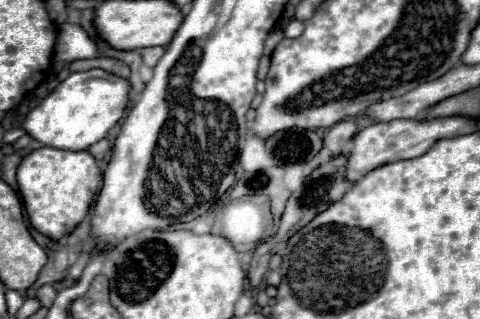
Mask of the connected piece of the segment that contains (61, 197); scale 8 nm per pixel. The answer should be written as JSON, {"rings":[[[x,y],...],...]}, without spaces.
{"rings":[[[43,146],[23,158],[17,169],[18,191],[35,230],[59,240],[73,232],[87,216],[93,196],[103,184],[101,170],[89,152],[69,152]]]}

